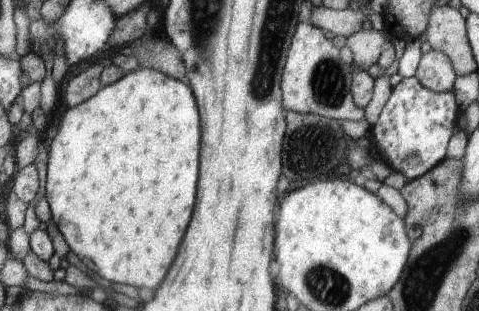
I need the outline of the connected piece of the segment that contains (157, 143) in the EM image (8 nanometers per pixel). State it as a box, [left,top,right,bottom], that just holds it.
[46,67,201,289]

